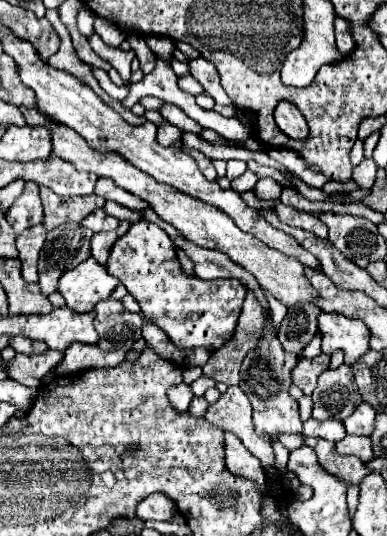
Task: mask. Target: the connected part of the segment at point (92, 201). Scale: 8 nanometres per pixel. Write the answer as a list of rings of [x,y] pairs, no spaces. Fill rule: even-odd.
[[[40,186],[40,200],[44,206],[44,228],[52,230],[64,222],[82,222],[92,210],[104,208],[106,200],[90,194],[90,196],[76,196],[76,198],[66,198],[54,194],[50,188]]]

